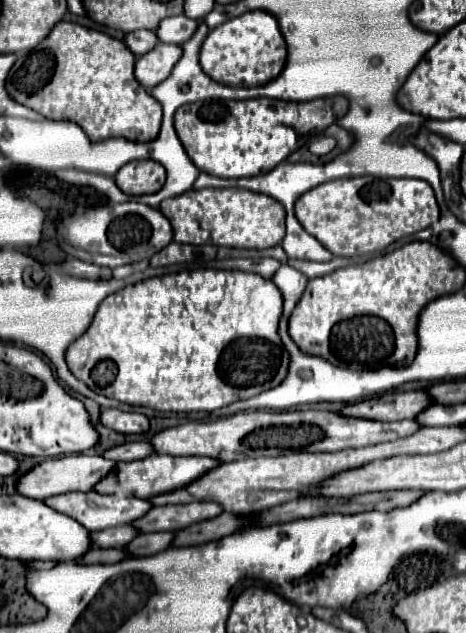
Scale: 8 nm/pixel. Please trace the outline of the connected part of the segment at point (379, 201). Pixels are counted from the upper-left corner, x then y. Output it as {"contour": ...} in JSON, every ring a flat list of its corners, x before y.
{"contour":[[356,176,324,182,298,198,296,218,334,256,356,256,384,250,388,244,416,234,440,218,434,190,424,180]]}

